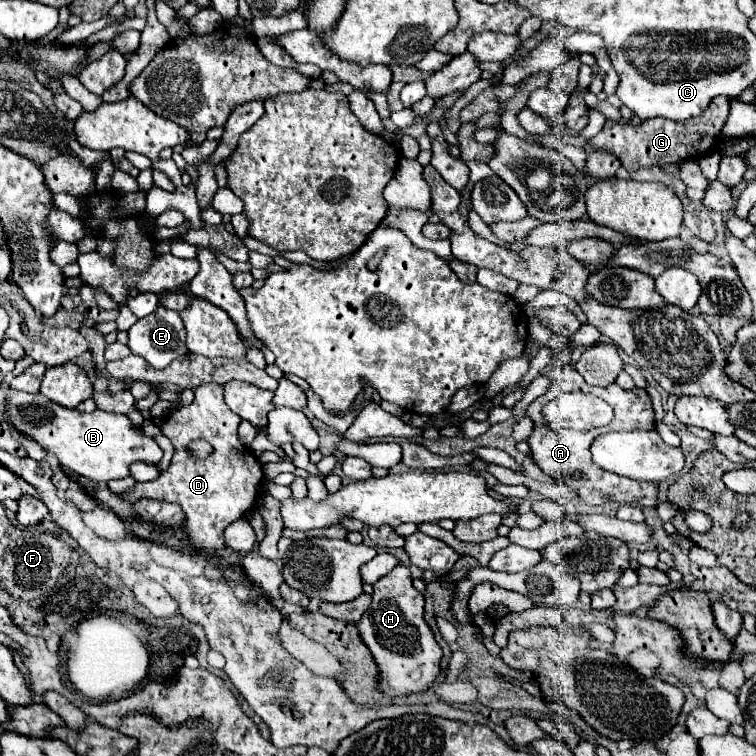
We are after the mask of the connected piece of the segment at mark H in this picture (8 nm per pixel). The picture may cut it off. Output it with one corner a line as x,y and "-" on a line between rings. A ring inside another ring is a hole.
398,564
390,574
374,582
372,604
358,622
360,636
368,644
380,668
380,690
388,696
424,692
440,674
442,650
424,622
424,596
412,586
410,570

